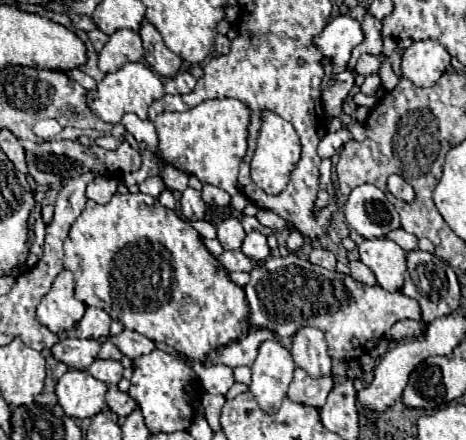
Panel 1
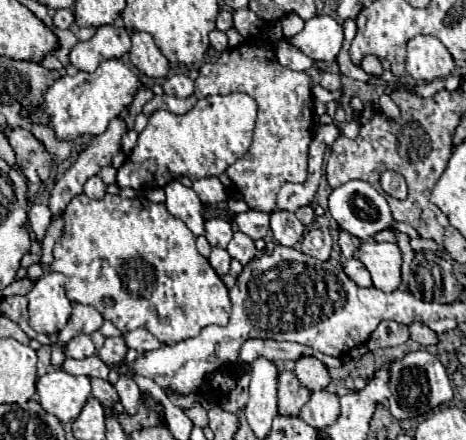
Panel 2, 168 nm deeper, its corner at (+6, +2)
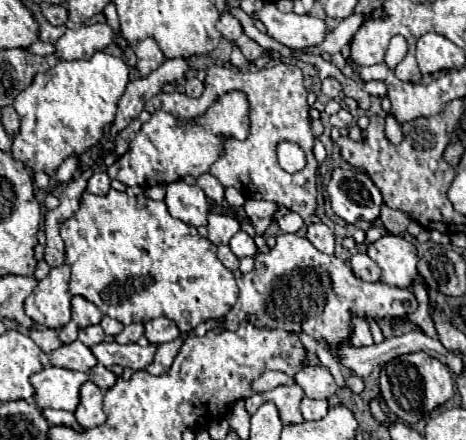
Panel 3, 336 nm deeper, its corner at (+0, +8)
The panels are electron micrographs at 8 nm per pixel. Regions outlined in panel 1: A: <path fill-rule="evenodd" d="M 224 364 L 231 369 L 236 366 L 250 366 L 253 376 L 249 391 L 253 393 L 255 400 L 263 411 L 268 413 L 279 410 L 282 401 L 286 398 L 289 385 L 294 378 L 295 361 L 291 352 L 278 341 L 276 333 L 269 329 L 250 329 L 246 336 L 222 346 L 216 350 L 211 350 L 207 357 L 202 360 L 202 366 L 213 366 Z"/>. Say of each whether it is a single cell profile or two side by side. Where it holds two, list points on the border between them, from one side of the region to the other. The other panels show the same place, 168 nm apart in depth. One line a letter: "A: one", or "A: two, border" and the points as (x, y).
A: two, border (276, 338), (268, 338), (258, 347), (250, 366)

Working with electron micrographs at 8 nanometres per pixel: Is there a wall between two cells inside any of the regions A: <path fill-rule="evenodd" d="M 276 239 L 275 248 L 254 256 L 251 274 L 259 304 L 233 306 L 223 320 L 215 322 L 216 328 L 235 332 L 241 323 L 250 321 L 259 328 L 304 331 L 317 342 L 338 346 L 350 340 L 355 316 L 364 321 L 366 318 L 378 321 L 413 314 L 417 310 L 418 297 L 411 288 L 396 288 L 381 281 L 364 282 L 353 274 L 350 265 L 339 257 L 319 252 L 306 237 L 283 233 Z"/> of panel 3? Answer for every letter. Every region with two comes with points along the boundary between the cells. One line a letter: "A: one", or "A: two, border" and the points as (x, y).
A: one

